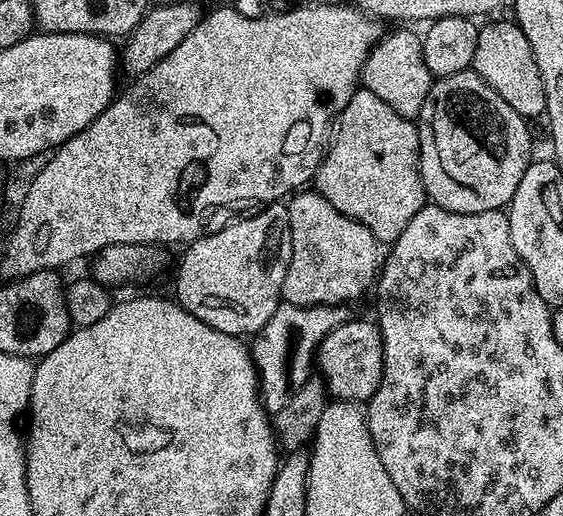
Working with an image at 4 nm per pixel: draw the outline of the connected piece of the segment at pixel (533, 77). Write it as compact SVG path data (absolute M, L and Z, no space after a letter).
M513 19L494 20L479 27L472 70L488 82L488 86L492 86L492 90L496 90L496 94L500 94L500 98L516 110L516 114L533 118L545 113L546 95L544 82L540 78L540 66L536 66L536 58L532 54L532 46L528 46L528 38L524 38L524 30L520 30Z

